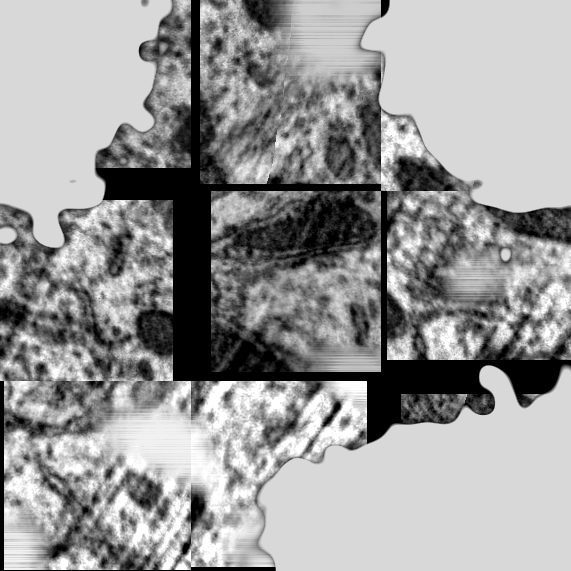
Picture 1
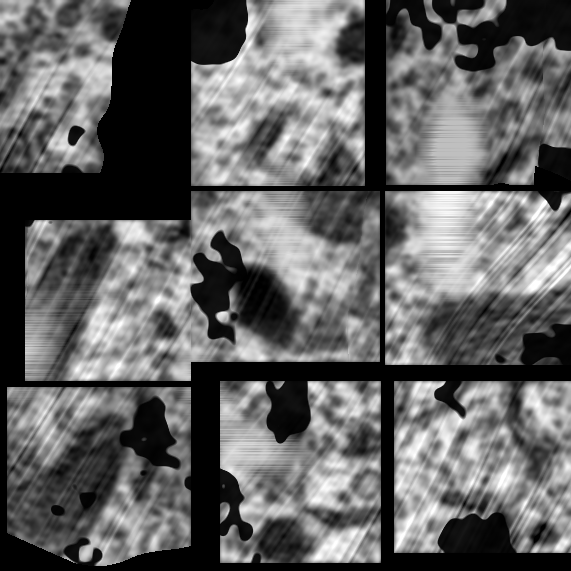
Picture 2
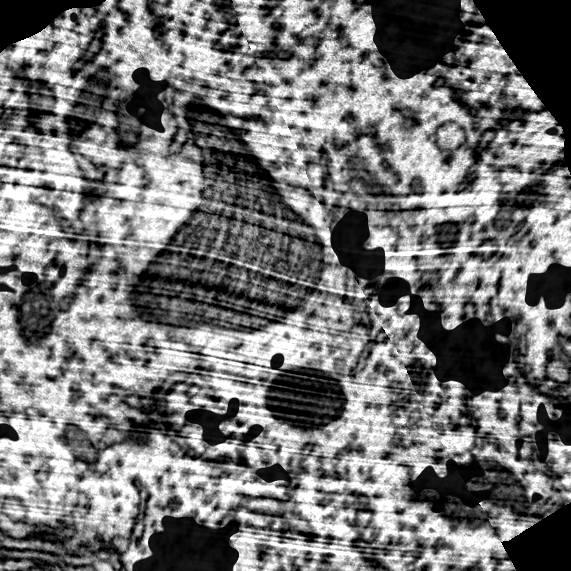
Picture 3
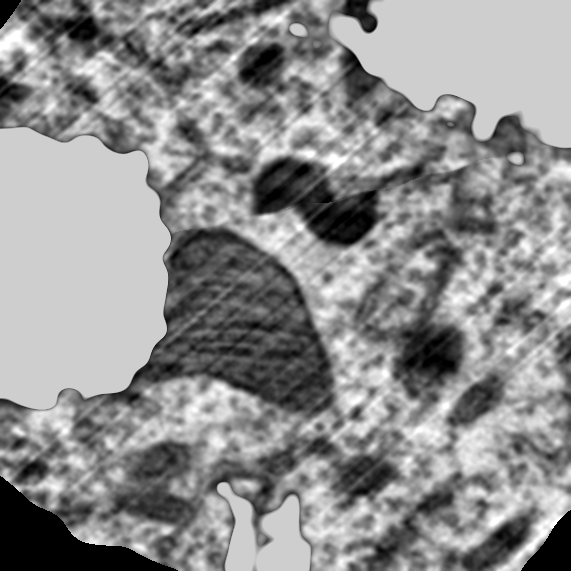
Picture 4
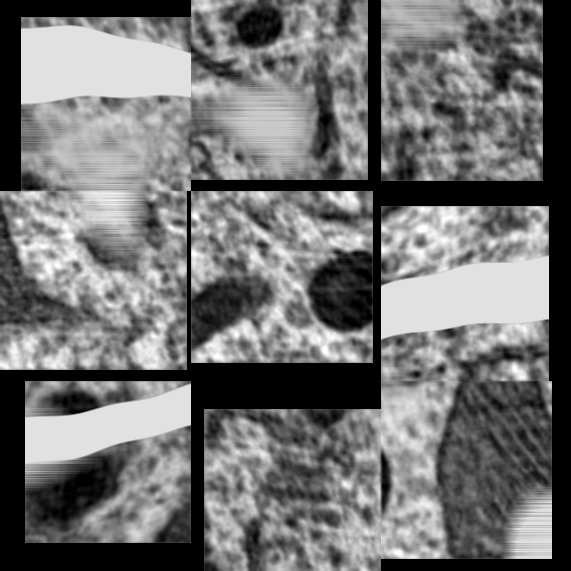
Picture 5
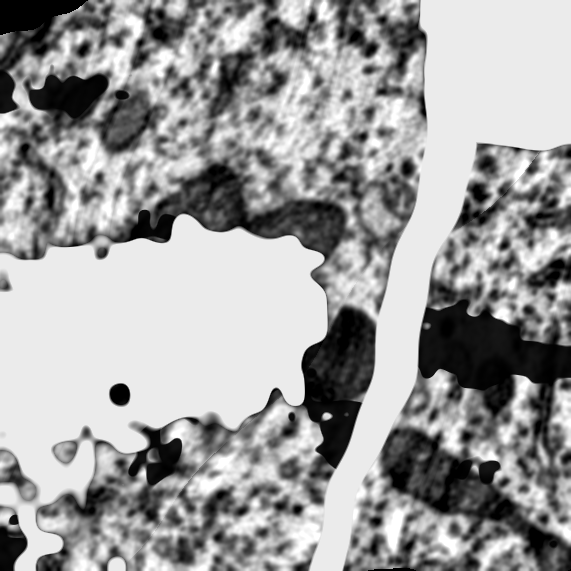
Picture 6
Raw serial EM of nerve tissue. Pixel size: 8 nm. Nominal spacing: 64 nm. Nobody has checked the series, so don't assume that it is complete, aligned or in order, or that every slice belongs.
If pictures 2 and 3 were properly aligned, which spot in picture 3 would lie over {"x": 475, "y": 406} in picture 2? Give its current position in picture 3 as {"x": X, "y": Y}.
{"x": 162, "y": 480}

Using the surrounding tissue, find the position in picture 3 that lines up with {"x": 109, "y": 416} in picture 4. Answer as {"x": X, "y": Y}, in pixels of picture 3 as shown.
{"x": 182, "y": 112}

